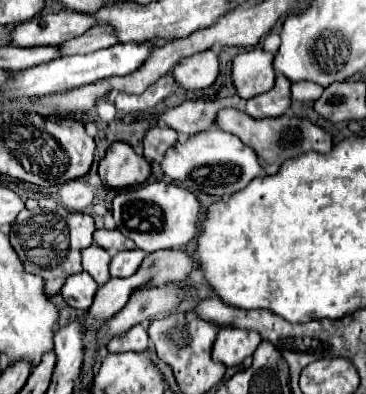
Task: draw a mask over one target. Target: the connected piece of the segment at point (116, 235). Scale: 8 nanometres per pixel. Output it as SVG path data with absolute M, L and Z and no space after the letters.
M95 230L93 240L97 246L105 250L133 250L135 244L127 236L123 236L119 230Z

